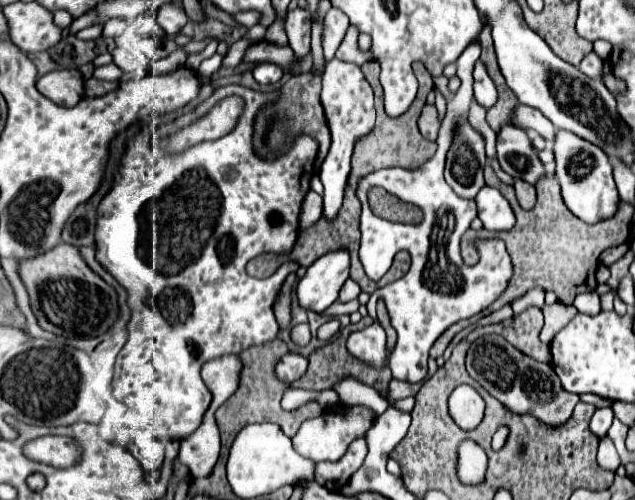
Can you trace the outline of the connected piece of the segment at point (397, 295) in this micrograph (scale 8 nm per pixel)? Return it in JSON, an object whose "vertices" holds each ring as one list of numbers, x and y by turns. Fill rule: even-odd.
{"vertices":[[471,43,467,51,457,59,457,77,461,79,461,87,455,93,453,101,447,103,447,115,439,129,435,155,417,169,379,169,367,175,367,179,361,179,361,185,357,187,357,197,363,205,359,223,361,245,369,247,363,251,363,263,367,263,367,269,371,267,377,271,379,267,375,265,391,263,399,249,407,249,411,255,411,269,405,273,405,277,401,277,393,285,377,289,375,293,371,293,371,299,367,301,371,317,375,317,377,301,385,301,391,325,397,331,397,345,391,357,387,359,387,365,391,367,393,377,399,381,423,381,427,375,429,349,435,343,435,339,453,323,469,319,475,313,487,309,493,303,493,299,497,299,501,291,505,291,511,279,513,265,507,249,493,249,491,255,481,255,479,263,473,267,467,267,461,261,459,239,465,233,465,229,469,229,471,219,477,217,477,207,475,201,461,199,459,195,455,195,455,191,443,179,445,155,449,149,449,141,453,139,455,121,469,111,469,103,473,101,473,67,479,59,479,51,479,43],[375,185,387,189,389,193,397,195,407,203,415,203,423,211,421,223,405,225,375,217,367,203,367,191]]}

